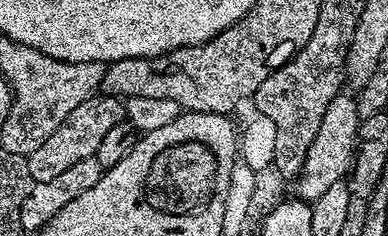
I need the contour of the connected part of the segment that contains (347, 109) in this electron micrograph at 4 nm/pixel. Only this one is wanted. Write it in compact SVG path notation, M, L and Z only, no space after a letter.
M341 94L330 102L326 110L326 118L322 118L322 126L318 126L318 134L314 134L314 142L306 154L306 162L300 175L295 177L295 195L305 202L322 198L322 193L334 182L345 179L352 168L352 159L356 153L356 139L360 129L360 105L355 95Z

